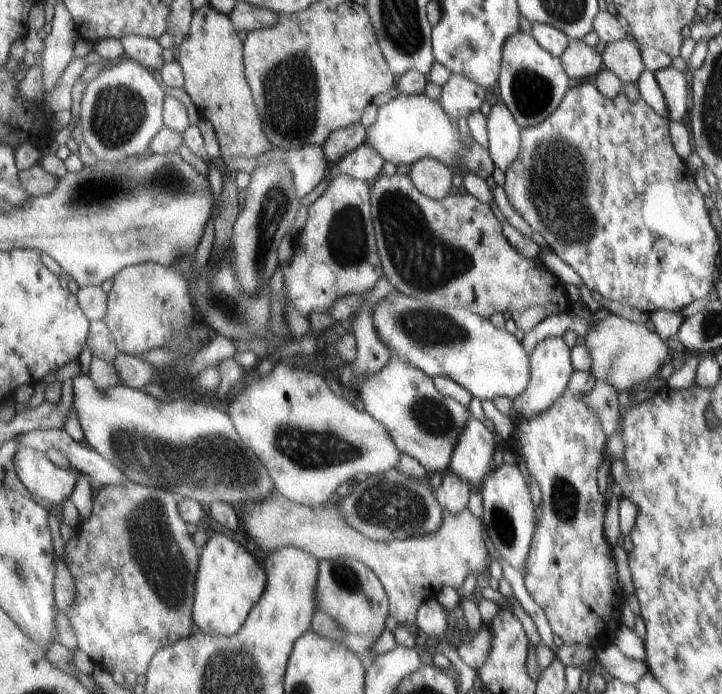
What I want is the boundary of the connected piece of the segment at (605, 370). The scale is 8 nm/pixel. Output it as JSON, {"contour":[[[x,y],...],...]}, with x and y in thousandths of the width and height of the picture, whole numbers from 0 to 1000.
{"contour":[[[848,452],[841,454],[834,461],[824,461],[814,470],[807,483],[807,496],[819,513],[814,536],[823,545],[823,550],[841,552],[841,556],[845,556],[853,569],[868,563],[874,565],[874,553],[892,555],[903,539],[913,535],[927,512],[921,493],[910,484],[910,480],[900,478],[891,465],[871,463],[861,455]]]}

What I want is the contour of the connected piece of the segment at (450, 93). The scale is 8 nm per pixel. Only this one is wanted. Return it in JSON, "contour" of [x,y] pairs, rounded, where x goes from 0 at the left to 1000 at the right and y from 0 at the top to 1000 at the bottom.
{"contour":[[[626,105],[612,125],[608,147],[616,161],[632,176],[636,170],[650,170],[652,161],[663,160],[672,144],[677,144],[677,130],[645,110]]]}

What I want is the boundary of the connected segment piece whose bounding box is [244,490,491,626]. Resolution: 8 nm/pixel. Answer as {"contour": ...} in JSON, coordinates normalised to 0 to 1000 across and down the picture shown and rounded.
{"contour":[[[381,706],[363,723],[353,725],[348,732],[342,729],[338,755],[352,781],[373,795],[409,788],[424,793],[442,808],[481,803],[504,810],[529,837],[540,862],[540,888],[551,901],[578,901],[583,870],[602,863],[616,844],[625,844],[634,853],[650,824],[669,837],[680,807],[675,793],[676,761],[669,746],[661,746],[650,731],[636,741],[615,735],[612,756],[604,769],[518,780],[479,751],[470,725],[427,731],[400,720]]]}

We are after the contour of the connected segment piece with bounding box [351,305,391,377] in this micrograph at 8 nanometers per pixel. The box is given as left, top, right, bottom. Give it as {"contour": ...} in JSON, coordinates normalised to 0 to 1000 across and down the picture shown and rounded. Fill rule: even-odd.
{"contour":[[[507,439],[488,458],[490,483],[496,493],[496,517],[486,526],[492,532],[493,543],[524,537],[542,519],[540,501],[528,493]]]}

